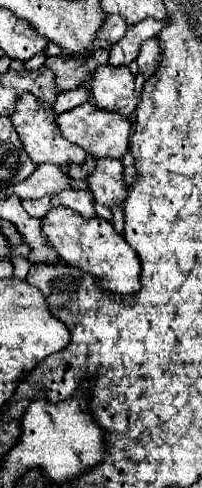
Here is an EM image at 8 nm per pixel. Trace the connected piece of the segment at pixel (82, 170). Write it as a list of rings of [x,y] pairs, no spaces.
[[[89,156],[85,164],[69,164],[69,172],[73,180],[85,180],[91,170],[93,170],[93,156]]]

